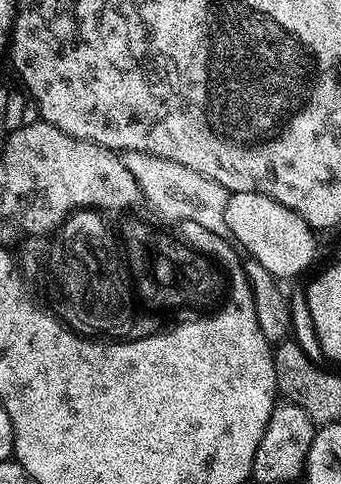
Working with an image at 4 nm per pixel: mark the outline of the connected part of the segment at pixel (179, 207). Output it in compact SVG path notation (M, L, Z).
M124 150L120 157L137 182L142 198L146 198L163 218L180 224L198 223L218 237L225 240L232 238L225 222L225 208L230 193L215 180L184 167L181 163L173 163L172 160L161 159L147 152Z

